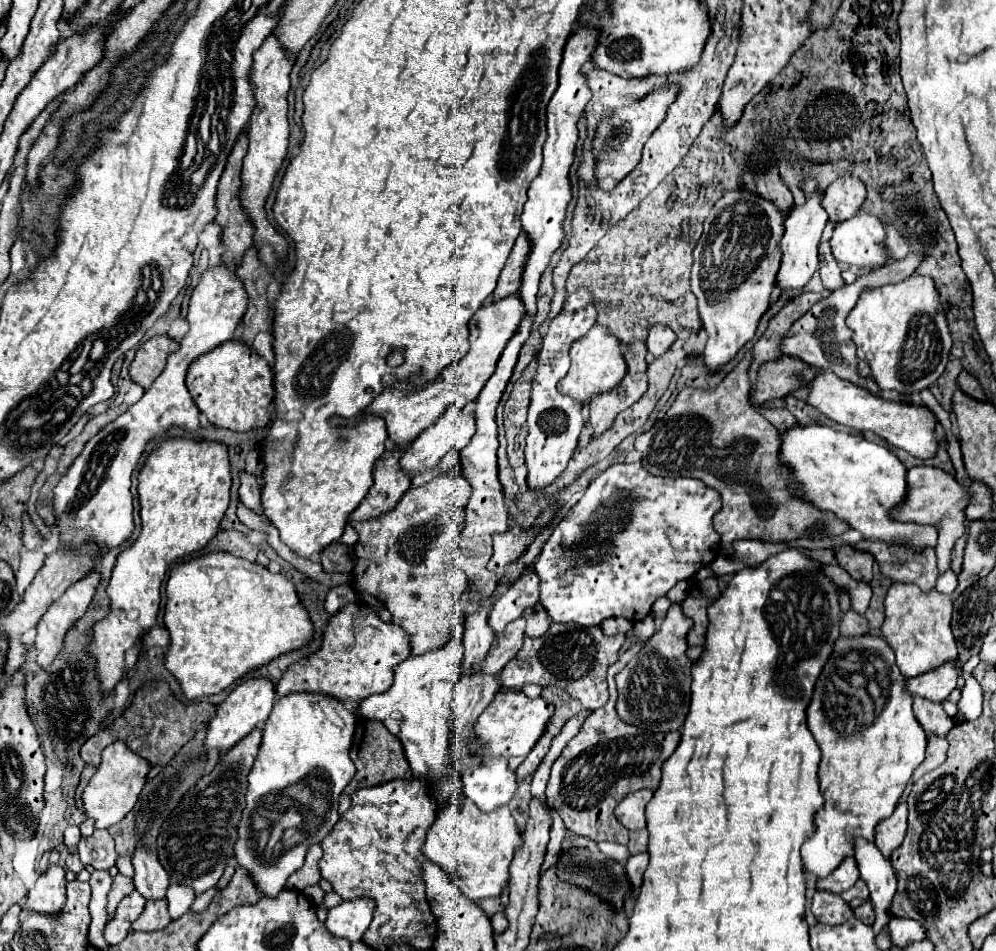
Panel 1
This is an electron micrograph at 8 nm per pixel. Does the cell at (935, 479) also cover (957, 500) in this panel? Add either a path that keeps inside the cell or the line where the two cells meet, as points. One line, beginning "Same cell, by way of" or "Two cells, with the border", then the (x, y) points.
Same cell, by way of (942, 496)

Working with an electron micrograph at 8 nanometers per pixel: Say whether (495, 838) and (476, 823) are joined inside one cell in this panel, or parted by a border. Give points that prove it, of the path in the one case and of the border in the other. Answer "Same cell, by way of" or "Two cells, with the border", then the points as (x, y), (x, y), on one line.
Same cell, by way of (485, 833)

